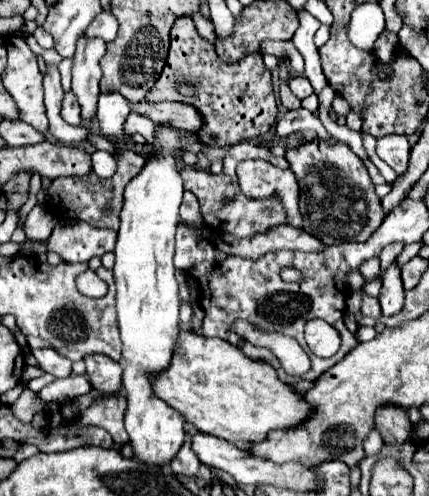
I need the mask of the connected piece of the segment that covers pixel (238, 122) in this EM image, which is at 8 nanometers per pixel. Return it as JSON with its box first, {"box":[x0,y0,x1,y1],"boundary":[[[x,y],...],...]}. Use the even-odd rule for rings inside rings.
{"box":[146,16,276,146],"boundary":[[[178,16],[178,20],[174,20],[174,28],[170,30],[170,52],[166,58],[166,66],[154,88],[148,92],[146,100],[184,100],[186,104],[198,108],[204,118],[204,128],[198,132],[198,136],[204,144],[210,146],[232,146],[242,140],[256,138],[276,122],[276,98],[272,92],[270,72],[266,70],[262,56],[250,54],[236,64],[224,64],[216,56],[214,46],[196,32],[194,20],[190,16]],[[176,82],[194,84],[198,88],[198,94],[184,100],[174,88]]]}

